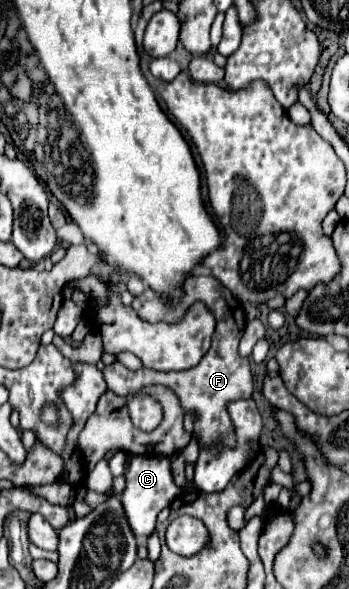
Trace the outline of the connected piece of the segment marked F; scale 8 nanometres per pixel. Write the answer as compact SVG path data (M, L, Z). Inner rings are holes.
M190 276L184 284L184 300L178 308L168 310L162 308L162 302L158 300L158 296L152 290L146 290L140 298L136 298L132 302L132 308L136 310L136 314L150 322L178 322L184 318L188 306L202 302L208 306L208 310L212 310L214 318L216 318L216 332L212 336L212 346L208 350L208 354L202 358L202 362L190 370L182 370L178 372L158 372L154 370L128 370L122 364L110 364L104 368L104 380L108 384L108 388L120 396L128 396L128 410L130 417L136 428L144 430L144 432L152 432L154 428L158 428L163 420L163 409L160 403L148 396L134 396L142 384L164 384L170 386L182 400L182 406L186 412L198 412L198 420L194 424L193 433L196 434L200 448L204 448L204 444L212 444L212 440L216 440L216 436L224 438L226 444L232 444L232 426L230 426L230 416L226 412L226 404L238 398L252 398L252 372L250 372L250 362L248 358L242 358L238 354L238 342L242 338L244 332L244 312L242 312L242 304L240 300L236 300L232 296L232 292L228 292L228 288L224 288L214 276Z

